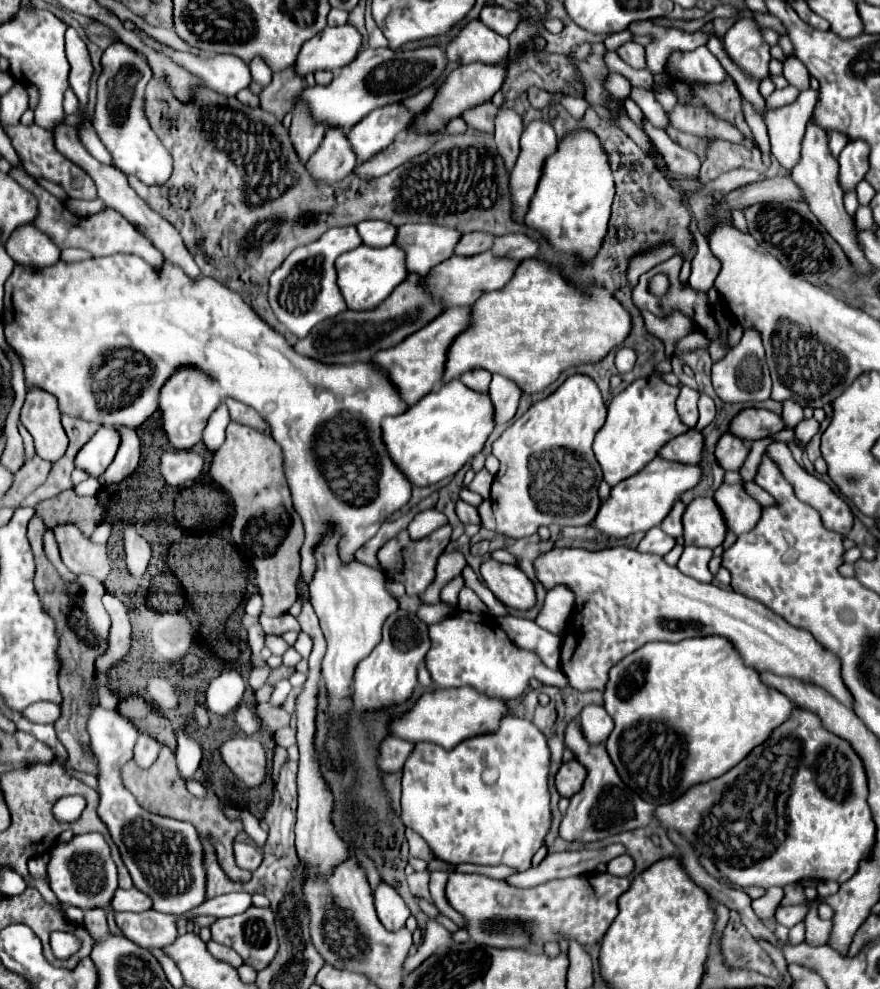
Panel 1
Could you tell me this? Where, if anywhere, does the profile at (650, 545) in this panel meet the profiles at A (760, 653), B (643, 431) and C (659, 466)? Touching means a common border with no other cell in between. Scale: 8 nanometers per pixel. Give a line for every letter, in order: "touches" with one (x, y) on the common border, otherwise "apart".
A: touches (648, 552)
B: apart
C: touches (650, 528)

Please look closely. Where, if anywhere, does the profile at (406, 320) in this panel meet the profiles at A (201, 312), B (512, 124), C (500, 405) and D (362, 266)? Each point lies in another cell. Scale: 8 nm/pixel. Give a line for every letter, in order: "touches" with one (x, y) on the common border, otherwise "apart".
A: touches (325, 362)
B: apart
C: apart
D: touches (382, 300)

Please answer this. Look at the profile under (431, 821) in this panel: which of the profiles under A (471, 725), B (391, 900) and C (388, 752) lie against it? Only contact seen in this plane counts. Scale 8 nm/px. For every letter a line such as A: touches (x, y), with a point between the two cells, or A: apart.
A: touches (463, 739)
B: apart
C: touches (408, 756)

